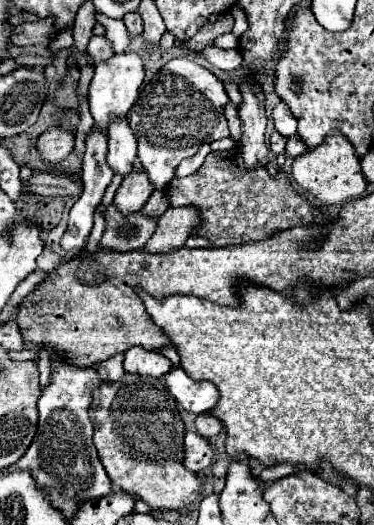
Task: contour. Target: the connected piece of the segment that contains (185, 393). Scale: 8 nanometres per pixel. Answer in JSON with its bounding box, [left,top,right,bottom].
[164,367,218,413]

